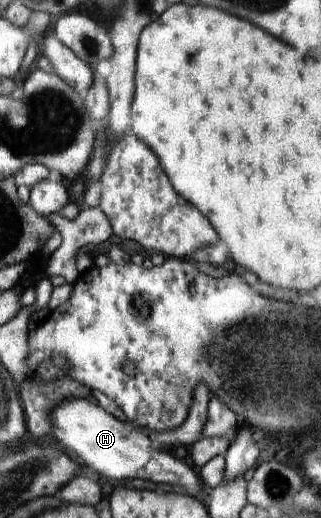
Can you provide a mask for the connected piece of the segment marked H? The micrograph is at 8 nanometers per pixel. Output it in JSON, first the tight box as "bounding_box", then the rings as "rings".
{"bounding_box":[51,398,202,494],"rings":[[[71,398],[60,401],[51,412],[51,429],[55,437],[62,442],[62,447],[68,451],[76,452],[88,466],[91,466],[108,476],[108,478],[144,478],[152,482],[166,482],[166,484],[178,484],[182,488],[194,490],[194,494],[202,491],[202,484],[198,484],[196,469],[188,468],[181,460],[172,458],[170,454],[154,448],[162,448],[156,443],[148,446],[146,436],[136,433],[135,426],[128,420],[122,421],[113,417],[102,409],[100,405],[94,404],[89,398]]]}

